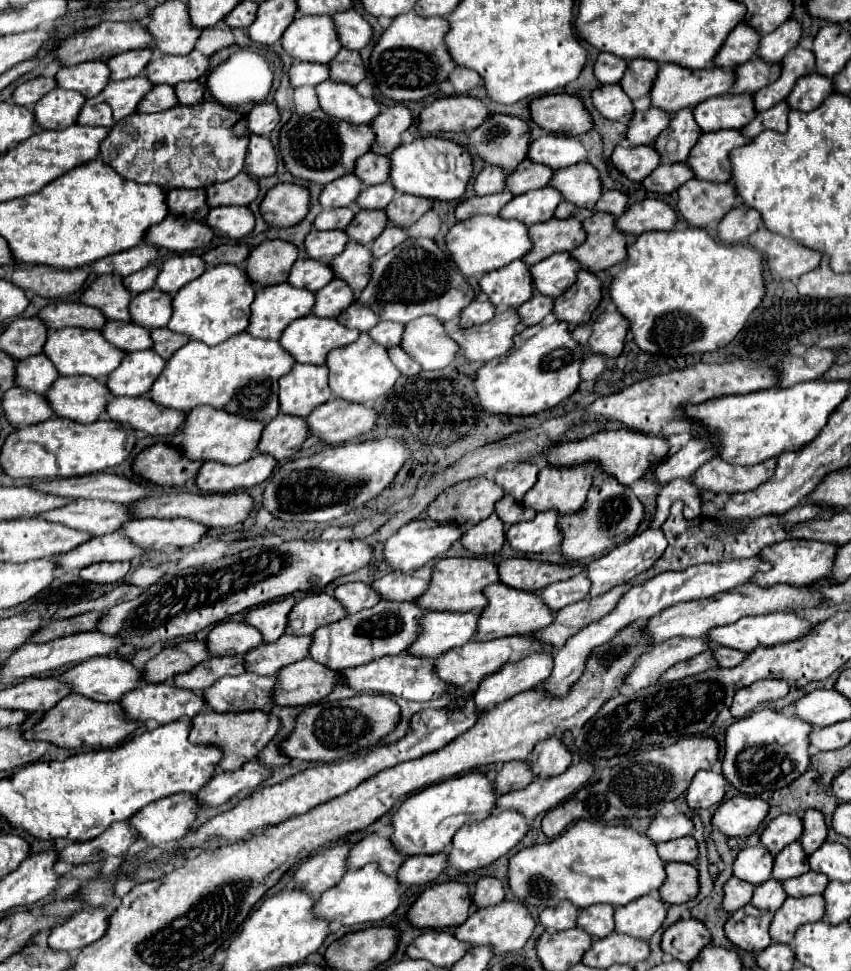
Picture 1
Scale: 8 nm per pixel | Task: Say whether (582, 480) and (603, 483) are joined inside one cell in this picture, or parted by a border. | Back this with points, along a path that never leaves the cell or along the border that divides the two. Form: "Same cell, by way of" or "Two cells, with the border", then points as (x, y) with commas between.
Two cells, with the border (561, 515), (571, 514), (580, 510), (592, 487), (593, 479), (600, 470)

